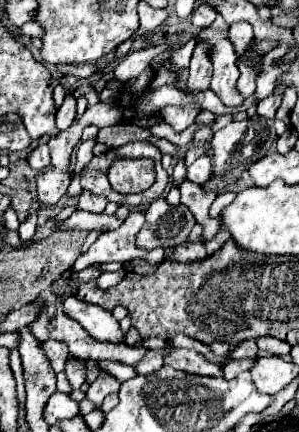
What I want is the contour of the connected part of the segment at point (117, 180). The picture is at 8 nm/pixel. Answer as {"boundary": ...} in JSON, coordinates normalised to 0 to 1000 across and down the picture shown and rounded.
{"boundary":[[[381,368],[355,405],[395,447],[468,447],[495,438],[522,410],[508,368]]]}

